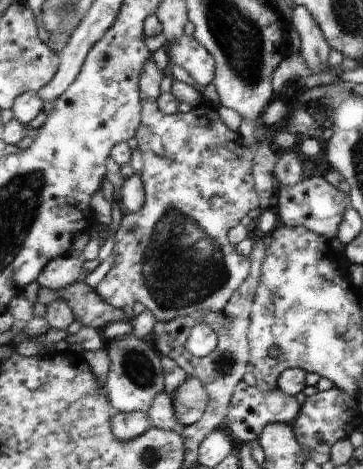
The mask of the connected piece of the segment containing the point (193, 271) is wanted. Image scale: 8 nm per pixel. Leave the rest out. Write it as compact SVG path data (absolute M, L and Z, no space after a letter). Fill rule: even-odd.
M148 62L145 65L144 74L140 78L140 94L143 96L143 120L140 122L140 128L137 130L138 149L141 150L143 158L143 171L141 172L141 180L143 182L145 200L139 212L127 212L123 209L123 218L121 218L121 226L116 232L112 232L113 240L115 240L112 254L115 254L115 262L107 275L99 282L95 288L98 296L109 306L113 308L129 308L133 307L135 302L143 304L149 312L153 312L157 321L167 322L173 320L176 316L191 316L194 312L219 312L224 310L228 302L232 299L232 295L236 293L240 286L248 279L249 260L242 256L239 252L235 252L233 244L227 240L227 232L239 224L239 220L251 210L251 208L259 208L259 195L253 192L253 180L251 180L251 150L247 150L247 146L243 144L241 136L238 132L231 132L219 117L216 107L209 103L202 103L197 107L193 107L189 113L165 114L160 110L158 104L161 95L160 83L164 78L164 72L157 68L155 62Z

